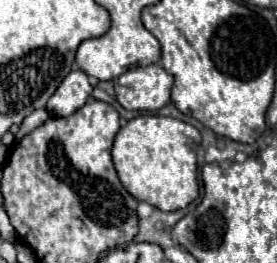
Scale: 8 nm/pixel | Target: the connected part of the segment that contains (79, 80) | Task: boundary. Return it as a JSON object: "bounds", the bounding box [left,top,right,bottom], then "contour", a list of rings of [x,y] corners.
{"bounds":[48,69,92,117],"contour":[[[80,69],[68,73],[68,77],[60,83],[56,93],[48,99],[50,117],[68,117],[78,111],[92,95],[92,85],[88,83],[88,75]]]}

